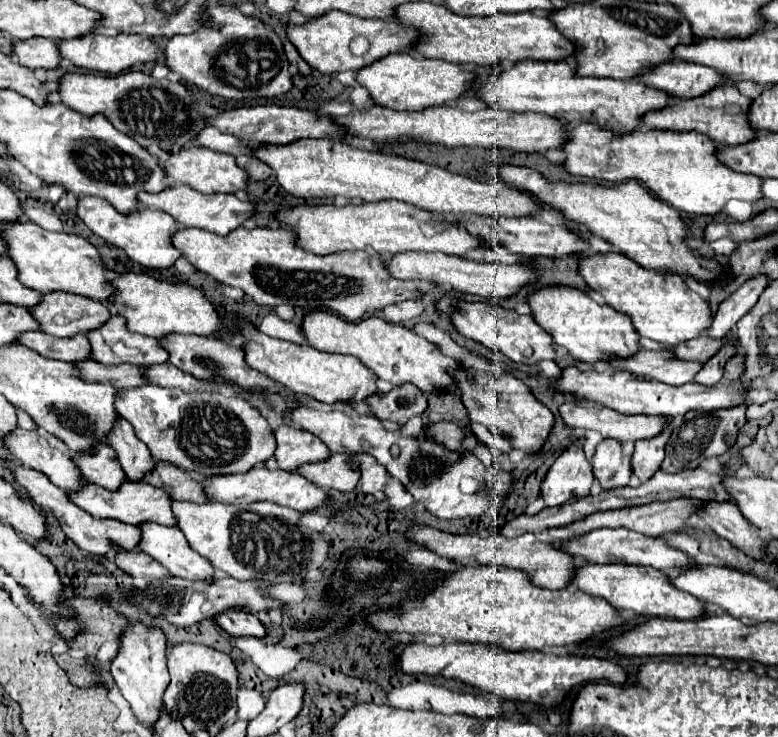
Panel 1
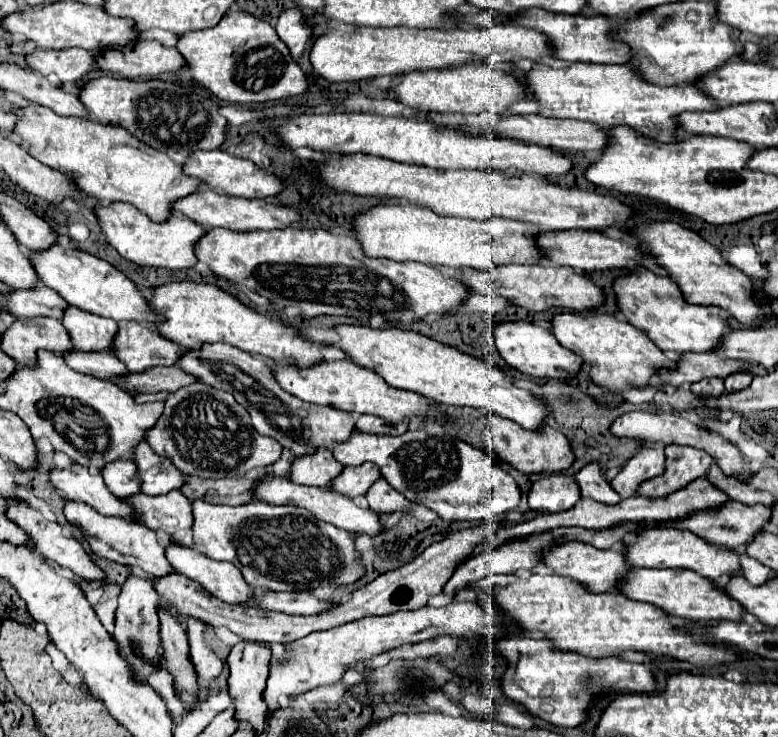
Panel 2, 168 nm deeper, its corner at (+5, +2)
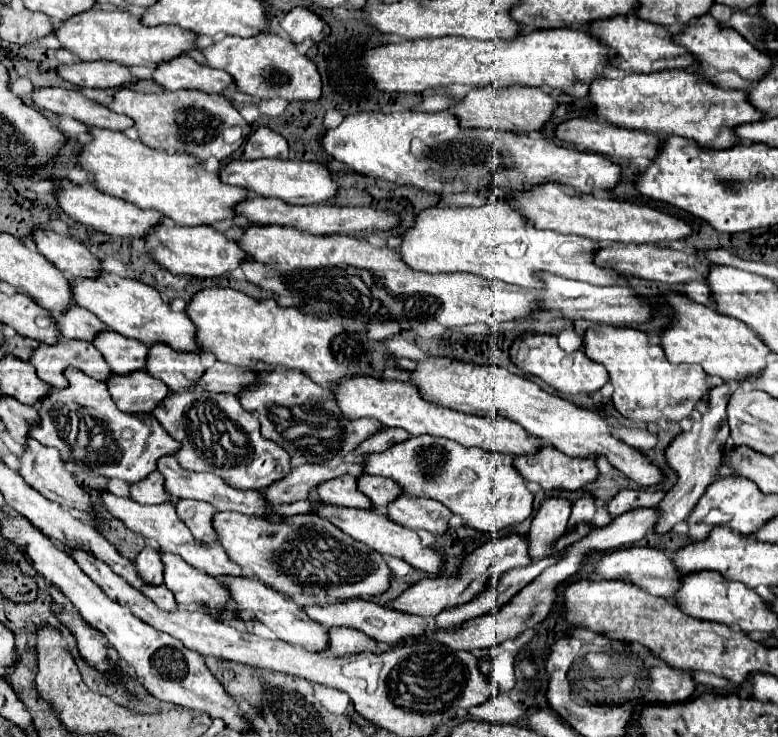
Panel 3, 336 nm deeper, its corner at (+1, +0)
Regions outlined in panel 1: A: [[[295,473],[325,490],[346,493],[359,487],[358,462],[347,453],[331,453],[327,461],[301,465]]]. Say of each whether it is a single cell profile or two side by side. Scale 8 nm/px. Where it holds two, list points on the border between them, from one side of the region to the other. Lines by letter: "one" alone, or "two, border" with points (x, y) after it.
A: one

